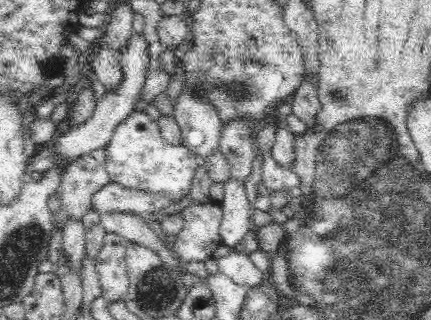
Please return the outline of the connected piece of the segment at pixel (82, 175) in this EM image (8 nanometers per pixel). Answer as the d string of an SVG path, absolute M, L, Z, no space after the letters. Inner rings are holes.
M105 149L91 151L69 164L60 175L61 206L52 213L55 229L63 228L67 219L79 219L92 209L92 197L110 181L104 169Z

